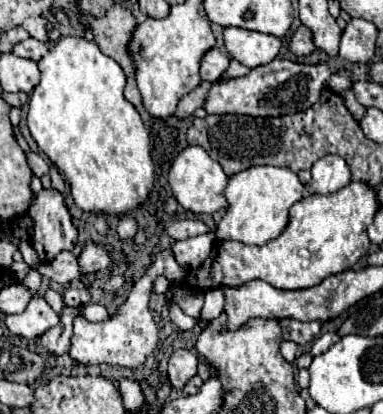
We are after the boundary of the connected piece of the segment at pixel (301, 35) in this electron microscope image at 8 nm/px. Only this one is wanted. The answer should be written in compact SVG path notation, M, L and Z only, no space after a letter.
M301 24L301 26L295 30L289 48L291 48L297 56L305 56L305 54L313 52L313 50L315 50L315 44L313 44L313 34L311 34L311 30Z

